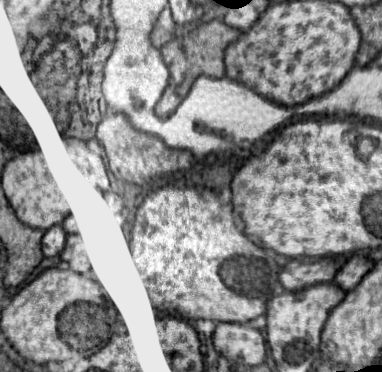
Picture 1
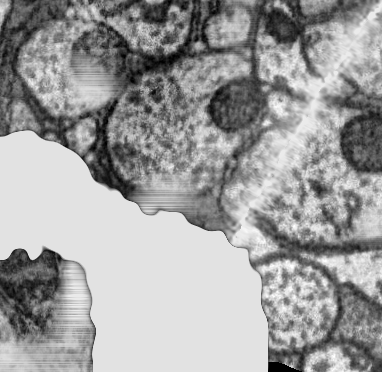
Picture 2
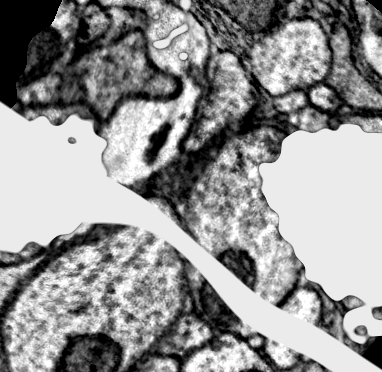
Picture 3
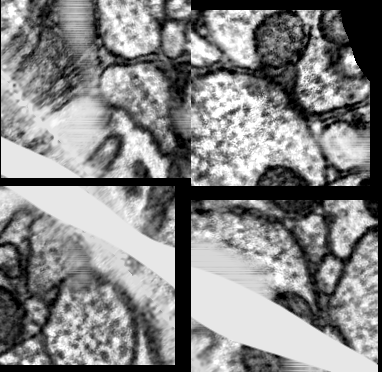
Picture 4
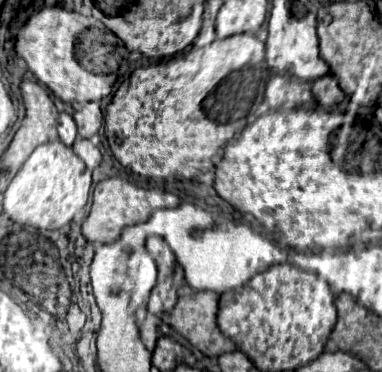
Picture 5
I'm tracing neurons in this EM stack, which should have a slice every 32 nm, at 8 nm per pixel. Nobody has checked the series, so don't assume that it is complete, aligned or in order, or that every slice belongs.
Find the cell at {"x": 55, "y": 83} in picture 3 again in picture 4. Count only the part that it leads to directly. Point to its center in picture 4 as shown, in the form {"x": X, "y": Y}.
{"x": 36, "y": 311}

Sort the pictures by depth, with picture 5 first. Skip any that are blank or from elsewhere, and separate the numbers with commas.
5, 1, 2, 4, 3

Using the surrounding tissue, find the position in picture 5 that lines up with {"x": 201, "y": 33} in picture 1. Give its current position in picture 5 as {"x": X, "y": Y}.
{"x": 192, "y": 336}

